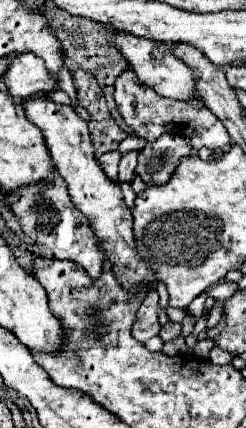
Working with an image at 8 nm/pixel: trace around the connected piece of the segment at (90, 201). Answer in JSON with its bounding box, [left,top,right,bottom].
[23,96,155,288]

